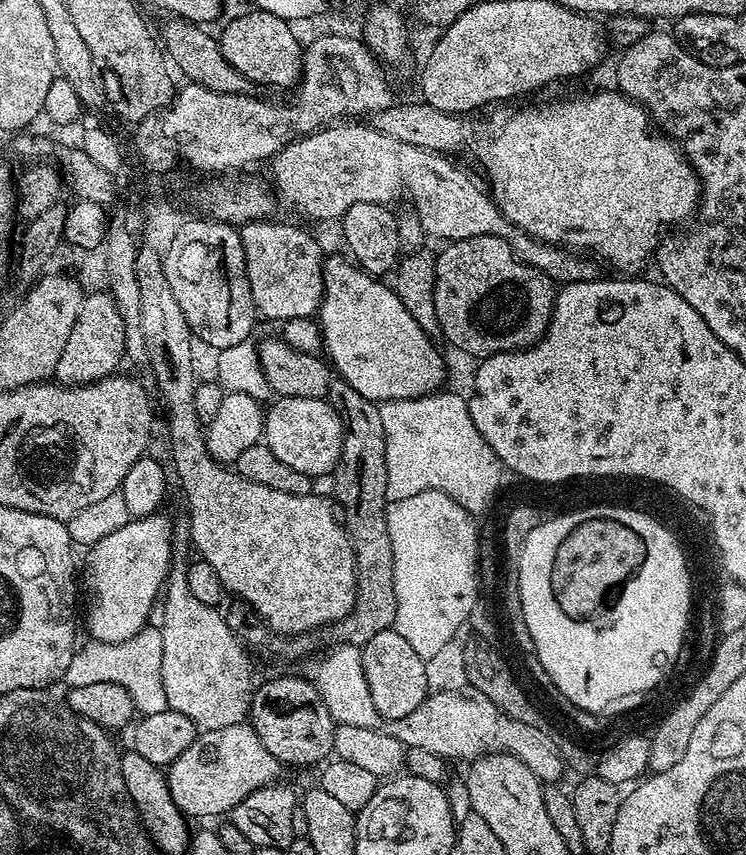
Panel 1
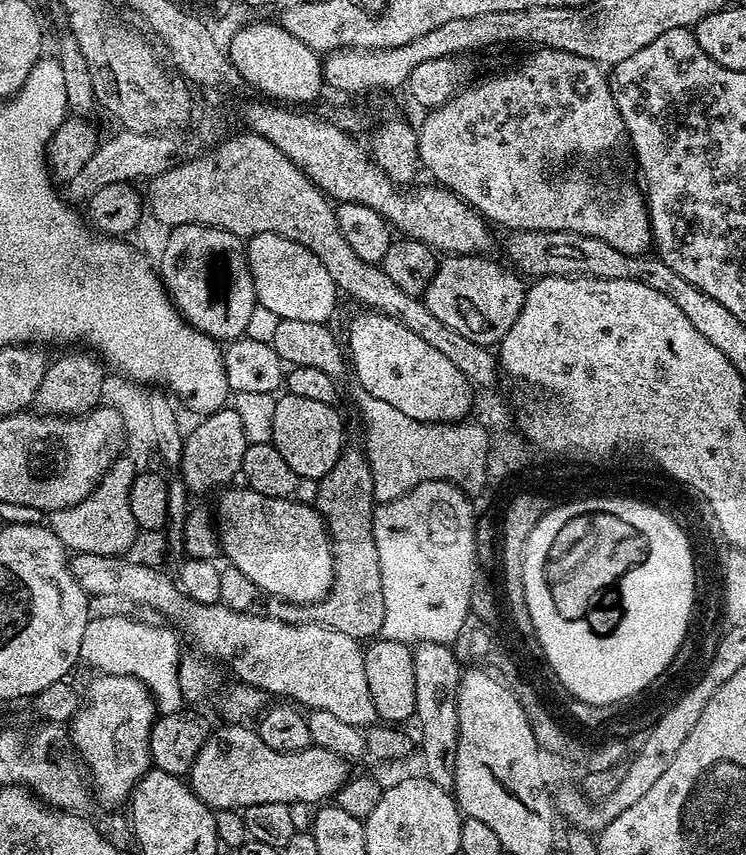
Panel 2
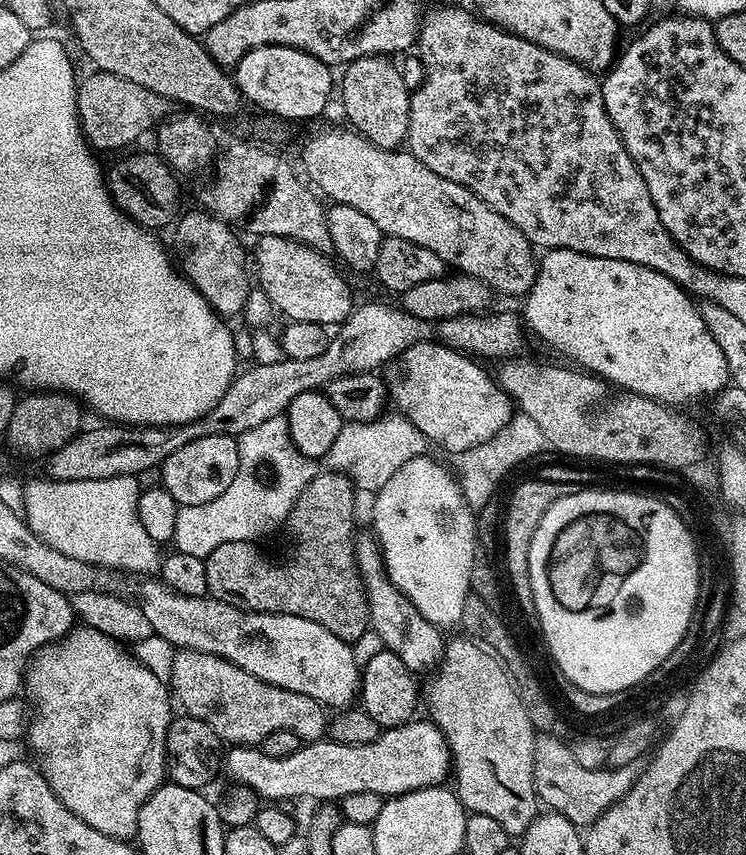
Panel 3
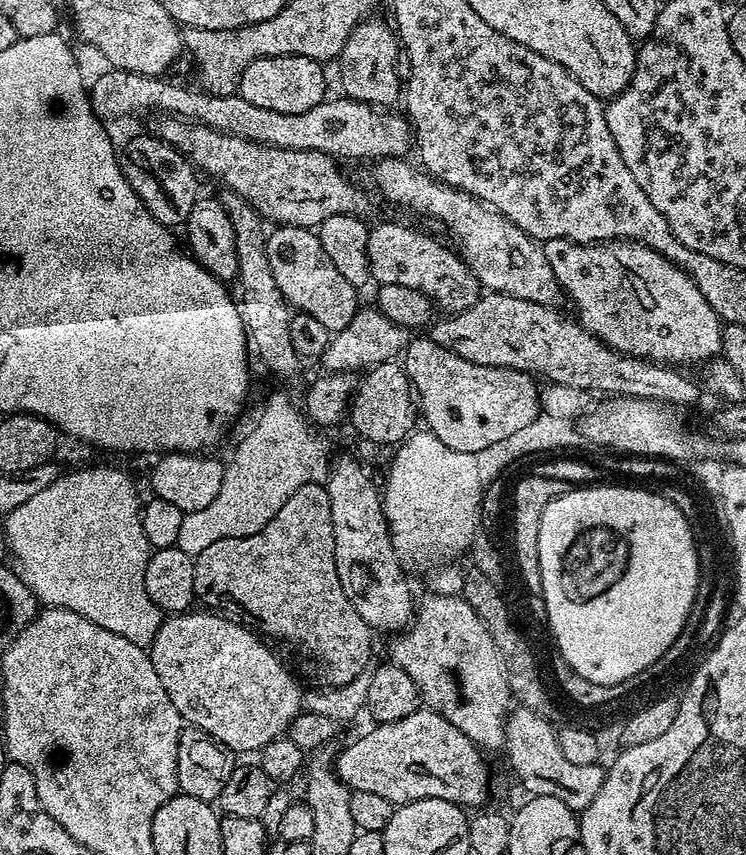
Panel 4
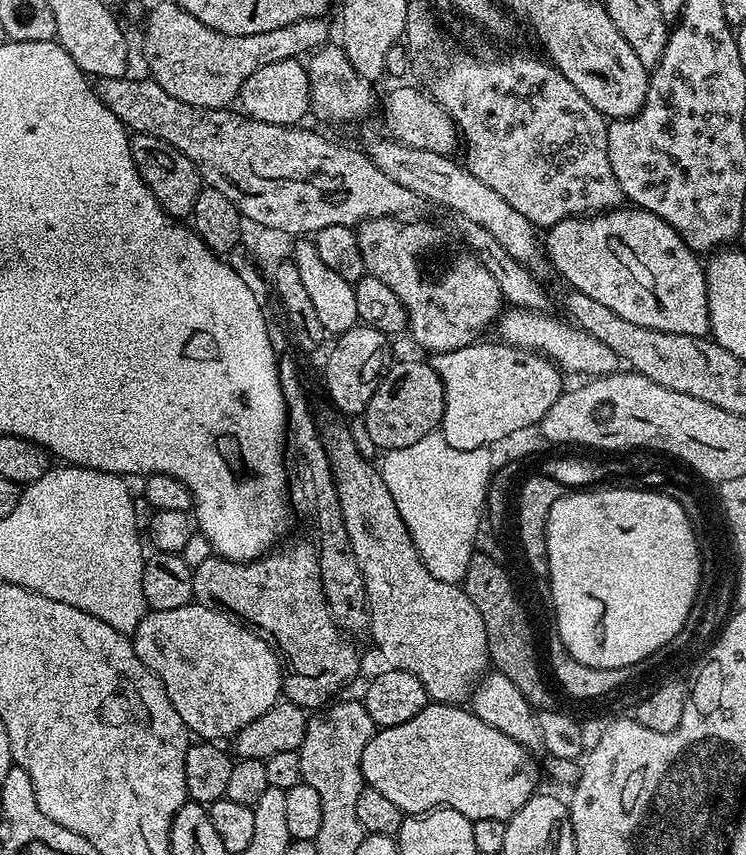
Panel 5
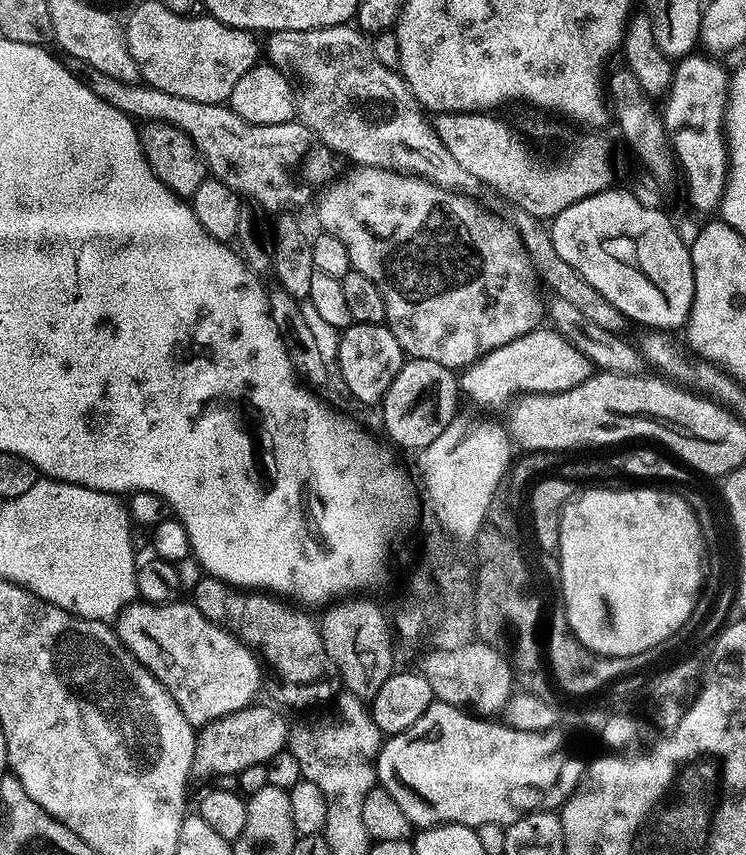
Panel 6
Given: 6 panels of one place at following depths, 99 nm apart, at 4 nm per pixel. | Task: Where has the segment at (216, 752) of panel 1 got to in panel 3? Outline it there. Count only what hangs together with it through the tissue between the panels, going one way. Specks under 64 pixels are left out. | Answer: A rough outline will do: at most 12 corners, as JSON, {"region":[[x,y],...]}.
{"region":[[431,719],[366,746],[327,738],[286,758],[232,746],[222,772],[264,802],[339,802],[443,785],[452,751]]}

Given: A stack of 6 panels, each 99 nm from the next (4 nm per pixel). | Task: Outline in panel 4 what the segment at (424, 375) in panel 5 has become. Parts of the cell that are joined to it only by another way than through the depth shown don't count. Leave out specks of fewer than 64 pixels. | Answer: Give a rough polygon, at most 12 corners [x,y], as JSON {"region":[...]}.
{"region":[[399,363],[376,364],[352,395],[353,430],[396,446],[418,424]]}

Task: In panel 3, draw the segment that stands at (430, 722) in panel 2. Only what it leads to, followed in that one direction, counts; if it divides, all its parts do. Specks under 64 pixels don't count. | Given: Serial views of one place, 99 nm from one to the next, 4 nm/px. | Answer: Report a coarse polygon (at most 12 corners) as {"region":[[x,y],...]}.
{"region":[[375,539],[355,541],[368,623],[413,674],[446,636],[392,584]]}

